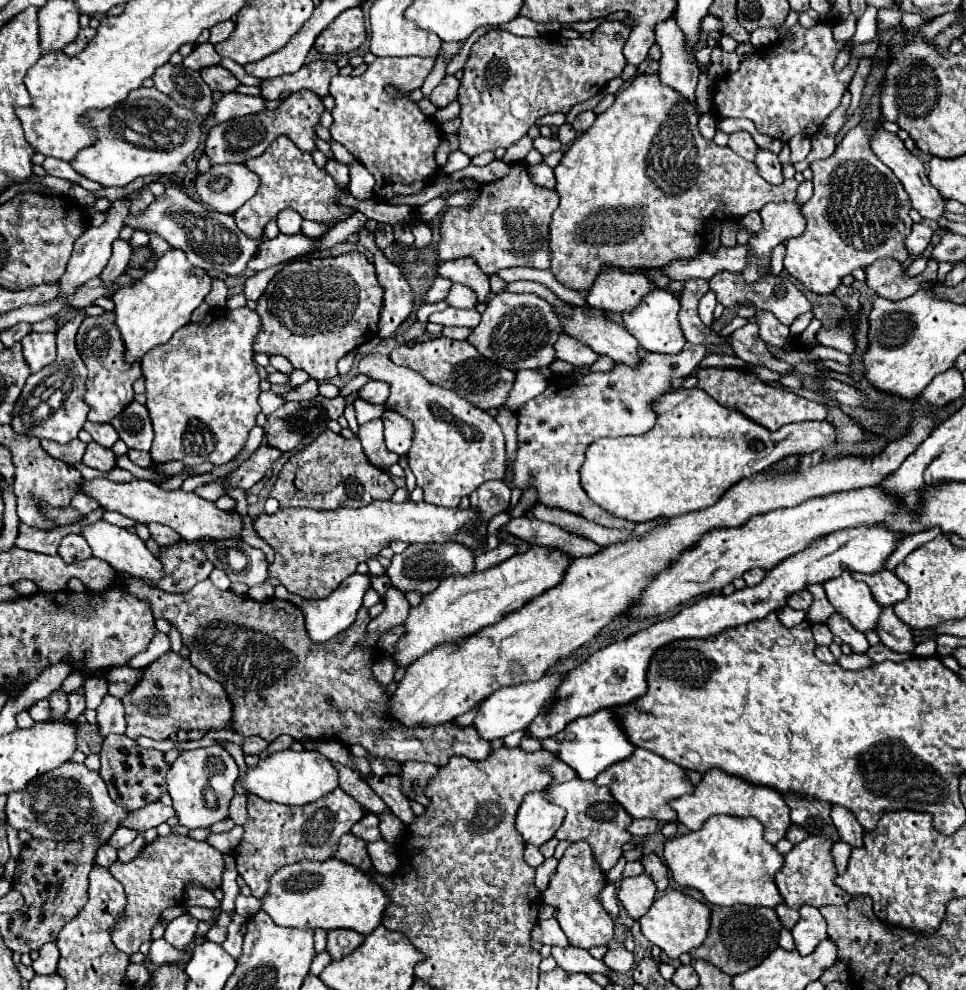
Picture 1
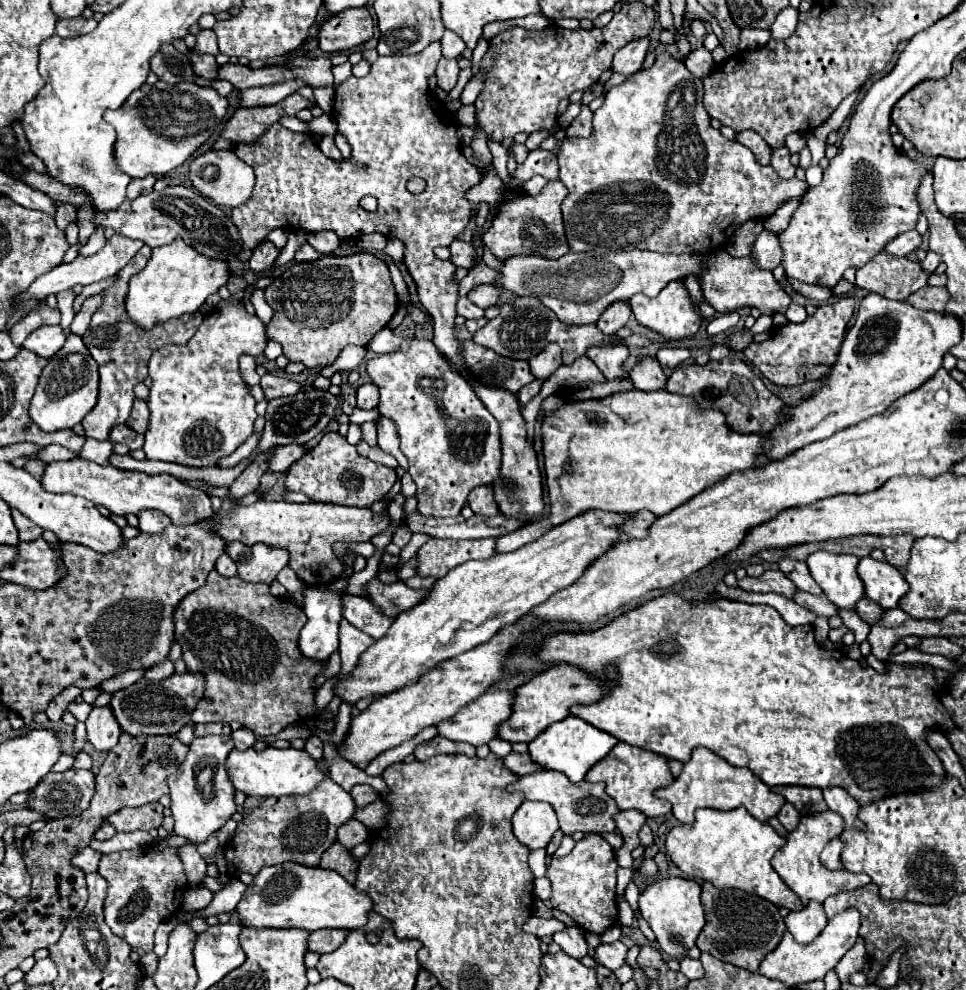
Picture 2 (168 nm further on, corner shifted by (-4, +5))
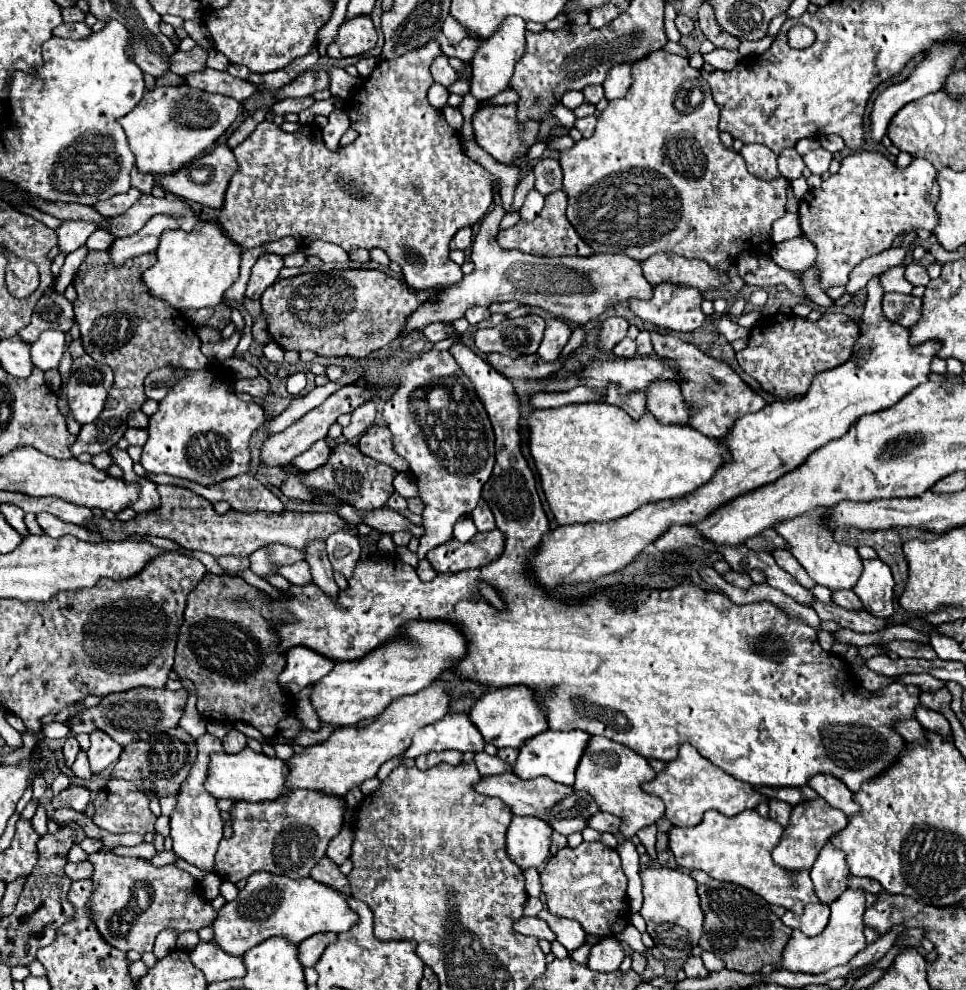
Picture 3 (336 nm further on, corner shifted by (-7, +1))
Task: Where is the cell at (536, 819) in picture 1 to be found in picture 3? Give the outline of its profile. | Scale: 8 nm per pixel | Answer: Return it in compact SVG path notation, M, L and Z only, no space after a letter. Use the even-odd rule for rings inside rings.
M513 817L507 829L507 855L521 867L541 867L549 859L551 827L535 817Z

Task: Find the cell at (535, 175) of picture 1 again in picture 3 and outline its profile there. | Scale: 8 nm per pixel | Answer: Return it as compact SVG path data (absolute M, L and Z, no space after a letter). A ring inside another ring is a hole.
M533 189L533 191L529 191L529 195L525 197L525 203L523 203L523 207L519 209L519 215L521 215L521 221L533 221L539 213L541 213L541 209L543 209L543 195L541 193L537 193L537 189Z

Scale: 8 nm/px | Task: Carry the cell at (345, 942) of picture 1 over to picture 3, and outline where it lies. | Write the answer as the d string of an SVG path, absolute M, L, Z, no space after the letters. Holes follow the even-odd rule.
M317 933L317 935L309 937L309 939L305 939L305 941L297 947L301 965L303 965L303 967L313 967L313 965L319 961L319 957L323 955L325 947L327 947L329 943L333 943L335 939L337 939L335 933Z

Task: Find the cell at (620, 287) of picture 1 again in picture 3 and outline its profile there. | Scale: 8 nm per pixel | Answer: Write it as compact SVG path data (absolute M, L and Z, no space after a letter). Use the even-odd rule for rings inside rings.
M609 317L609 319L605 319L601 323L597 349L609 353L627 335L627 327L629 327L629 323L623 317Z

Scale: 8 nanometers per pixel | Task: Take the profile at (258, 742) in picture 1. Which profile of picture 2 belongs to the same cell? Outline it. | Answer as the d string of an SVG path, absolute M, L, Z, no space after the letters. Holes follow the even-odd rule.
M246 727L234 731L234 733L232 733L232 739L234 739L236 749L240 749L240 751L246 751L246 749L254 747L254 743L256 743L256 735L254 735L252 731L248 731Z

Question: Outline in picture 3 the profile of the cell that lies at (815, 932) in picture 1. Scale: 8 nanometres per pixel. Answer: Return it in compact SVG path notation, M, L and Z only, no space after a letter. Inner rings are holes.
M811 903L805 907L805 913L803 915L795 915L791 911L787 911L781 921L791 927L791 929L799 929L803 931L805 935L813 937L813 935L819 935L827 923L829 923L829 907L823 905L823 903Z

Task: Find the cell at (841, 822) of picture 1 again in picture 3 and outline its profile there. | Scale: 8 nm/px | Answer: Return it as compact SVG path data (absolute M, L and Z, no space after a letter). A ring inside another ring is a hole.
M815 775L809 779L809 787L823 797L829 805L841 809L847 817L855 815L859 811L859 805L853 801L853 793L847 789L843 781L831 775Z

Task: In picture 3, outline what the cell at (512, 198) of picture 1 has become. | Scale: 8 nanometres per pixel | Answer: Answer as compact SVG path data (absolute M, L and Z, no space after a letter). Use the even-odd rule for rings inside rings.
M555 191L545 197L545 207L539 213L539 217L531 223L519 221L517 225L499 231L497 241L503 249L521 249L525 253L533 255L545 255L545 257L561 257L561 255L583 255L589 257L595 251L577 235L577 231L571 227L571 223L565 217L567 207L567 195L563 191Z

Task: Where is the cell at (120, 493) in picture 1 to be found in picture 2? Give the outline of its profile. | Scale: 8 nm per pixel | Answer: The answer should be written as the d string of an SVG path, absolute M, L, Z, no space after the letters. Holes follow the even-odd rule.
M72 459L72 461L54 461L48 463L44 469L44 479L42 479L44 489L52 493L72 493L80 495L94 505L104 505L110 513L114 515L128 515L134 513L138 515L142 509L158 509L164 515L172 519L174 525L190 525L200 519L212 517L212 505L210 497L198 489L198 487L188 487L186 483L178 481L172 475L146 475L138 471L122 471L112 465L98 465L86 459Z

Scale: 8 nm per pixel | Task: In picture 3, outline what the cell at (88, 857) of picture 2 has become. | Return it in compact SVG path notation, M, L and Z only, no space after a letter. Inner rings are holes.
M83 861L83 863L67 863L65 865L65 875L71 881L79 881L79 879L89 879L91 877L91 863Z

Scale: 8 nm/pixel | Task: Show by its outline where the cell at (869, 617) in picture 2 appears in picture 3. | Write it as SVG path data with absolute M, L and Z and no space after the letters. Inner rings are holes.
M833 591L831 599L833 599L833 603L837 603L845 609L863 609L863 605L859 603L859 597L853 591Z

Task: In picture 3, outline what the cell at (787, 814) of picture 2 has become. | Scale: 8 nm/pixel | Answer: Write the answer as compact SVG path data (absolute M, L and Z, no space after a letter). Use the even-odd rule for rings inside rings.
M777 799L769 801L769 817L773 821L777 821L777 823L781 823L785 827L787 821L789 821L789 815L791 815L791 805L789 803L781 803Z

